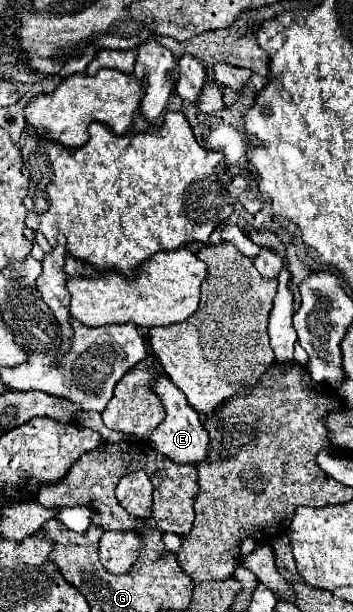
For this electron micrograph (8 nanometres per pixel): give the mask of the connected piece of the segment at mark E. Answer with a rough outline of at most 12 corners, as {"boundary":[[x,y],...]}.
{"boundary":[[159,377],[165,419],[149,437],[175,463],[199,465],[209,433],[187,397]]}

